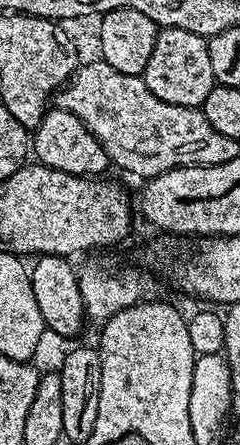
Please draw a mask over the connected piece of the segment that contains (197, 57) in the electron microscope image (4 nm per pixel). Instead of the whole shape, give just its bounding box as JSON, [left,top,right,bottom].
[143,27,215,108]

